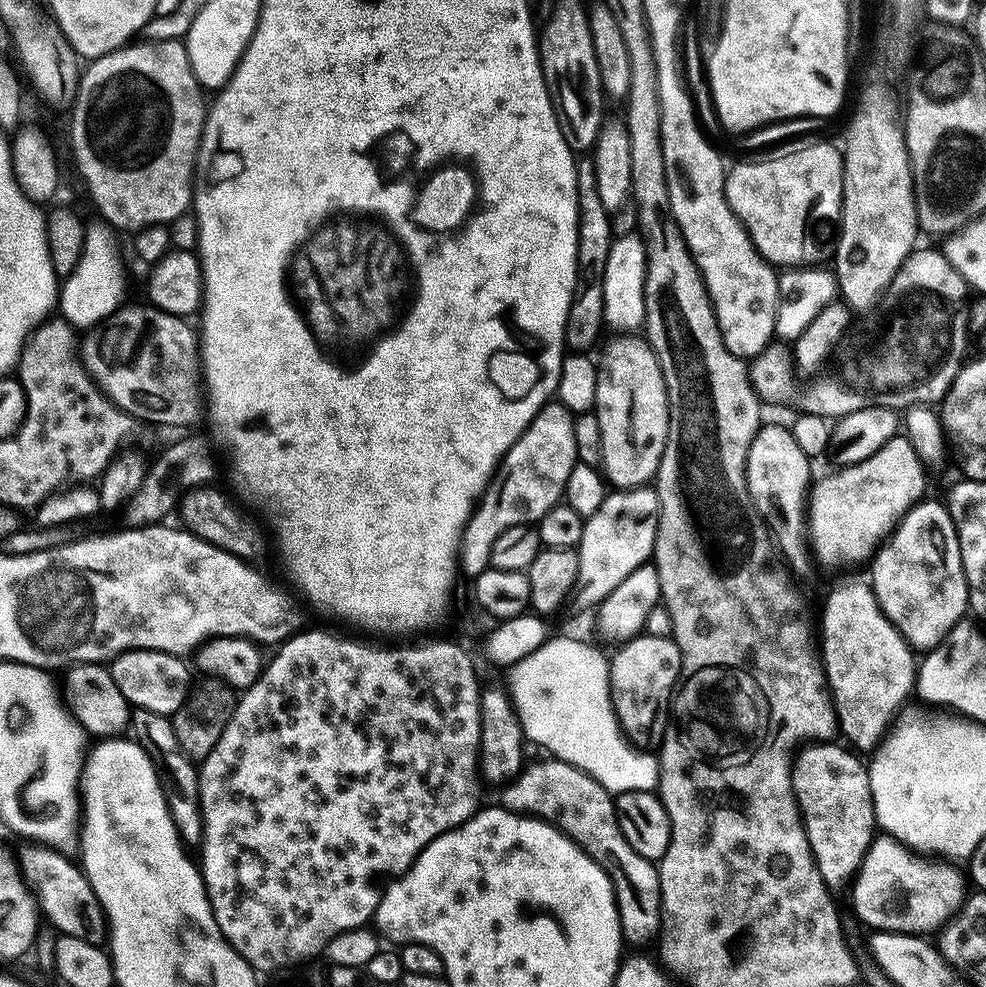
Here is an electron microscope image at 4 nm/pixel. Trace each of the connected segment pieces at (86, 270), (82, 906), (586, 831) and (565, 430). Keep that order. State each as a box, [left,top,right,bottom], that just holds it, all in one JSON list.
[[59,227,125,330],[18,842,106,944],[499,758,662,941],[458,402,578,578]]

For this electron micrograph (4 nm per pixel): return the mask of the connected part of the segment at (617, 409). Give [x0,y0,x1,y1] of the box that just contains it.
[594,342,670,490]

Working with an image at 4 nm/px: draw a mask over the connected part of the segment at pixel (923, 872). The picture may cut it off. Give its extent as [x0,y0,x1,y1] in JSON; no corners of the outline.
[851,834,966,934]

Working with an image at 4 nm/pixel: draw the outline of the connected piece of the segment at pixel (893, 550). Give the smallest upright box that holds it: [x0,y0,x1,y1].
[870,498,968,650]

